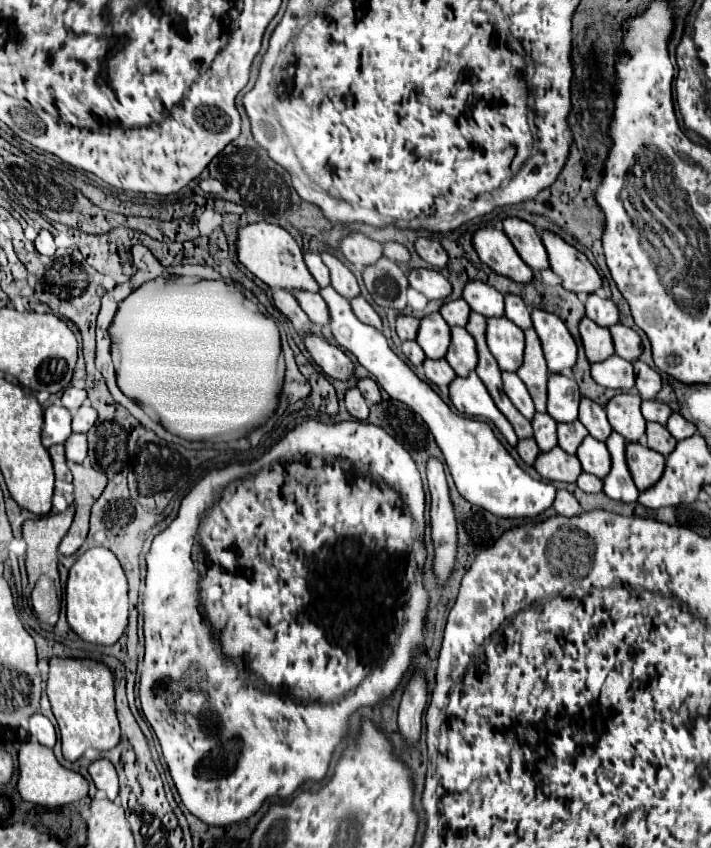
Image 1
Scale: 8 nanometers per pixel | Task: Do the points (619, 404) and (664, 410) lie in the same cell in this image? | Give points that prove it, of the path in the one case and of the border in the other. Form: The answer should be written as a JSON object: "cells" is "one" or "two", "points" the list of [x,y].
{"cells":"two","points":[[643,400],[641,402],[641,412],[644,416],[644,419],[647,422]]}

